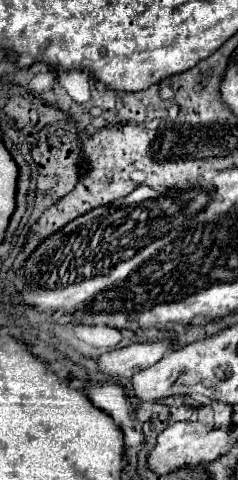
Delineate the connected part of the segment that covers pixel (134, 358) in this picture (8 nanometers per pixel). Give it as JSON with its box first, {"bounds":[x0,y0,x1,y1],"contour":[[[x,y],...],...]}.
{"bounds":[96,342,170,378],"contour":[[[170,342],[130,344],[126,348],[118,348],[118,350],[102,354],[96,362],[102,374],[130,378],[132,374],[156,364],[168,348],[170,348]]]}

